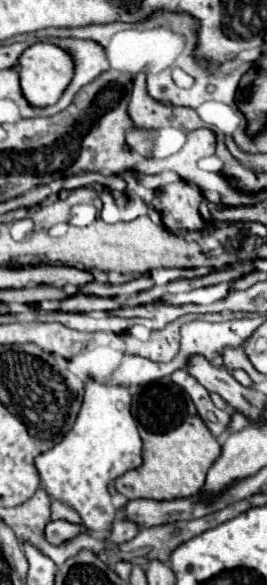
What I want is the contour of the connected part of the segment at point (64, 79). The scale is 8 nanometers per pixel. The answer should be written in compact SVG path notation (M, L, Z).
M36 43L36 45L28 47L20 55L16 67L20 71L22 95L32 107L54 105L60 99L62 91L68 87L68 83L72 81L72 75L74 75L74 65L72 65L70 55L66 51L62 51L60 47L50 45L50 43Z

